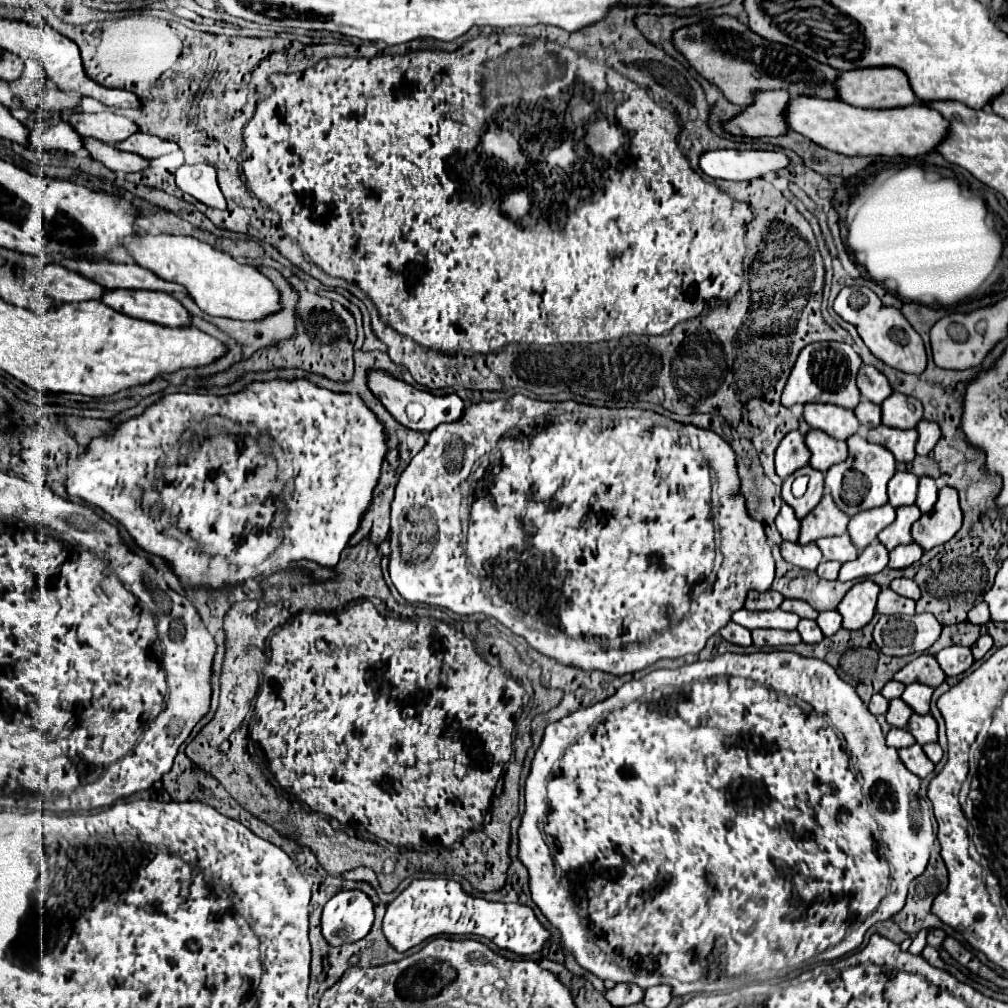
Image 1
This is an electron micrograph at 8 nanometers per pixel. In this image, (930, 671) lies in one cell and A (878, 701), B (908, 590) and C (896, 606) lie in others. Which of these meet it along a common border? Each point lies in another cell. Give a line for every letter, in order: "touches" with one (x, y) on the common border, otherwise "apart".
A: apart
B: apart
C: apart

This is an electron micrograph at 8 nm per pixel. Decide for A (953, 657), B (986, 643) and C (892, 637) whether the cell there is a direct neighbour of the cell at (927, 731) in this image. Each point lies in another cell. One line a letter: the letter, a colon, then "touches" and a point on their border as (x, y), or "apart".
A: apart
B: apart
C: apart

